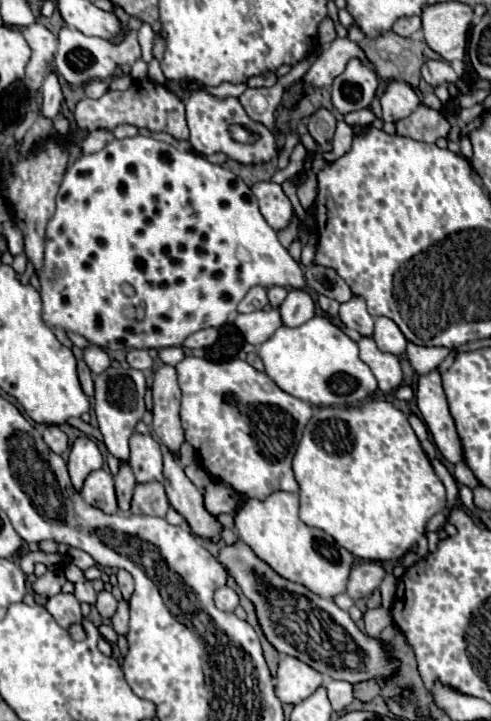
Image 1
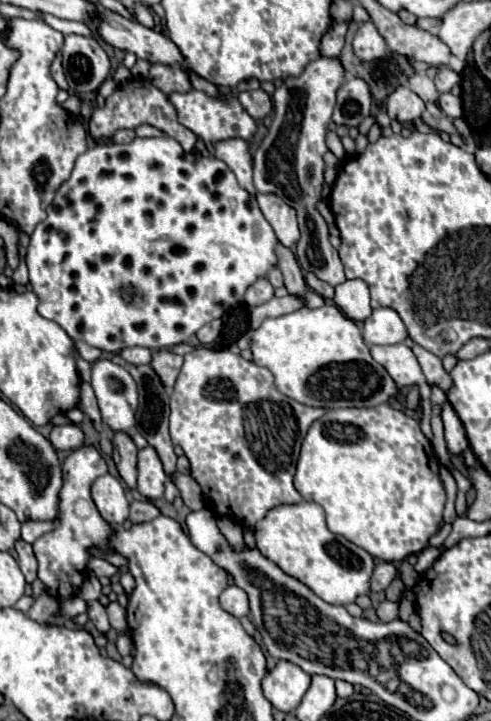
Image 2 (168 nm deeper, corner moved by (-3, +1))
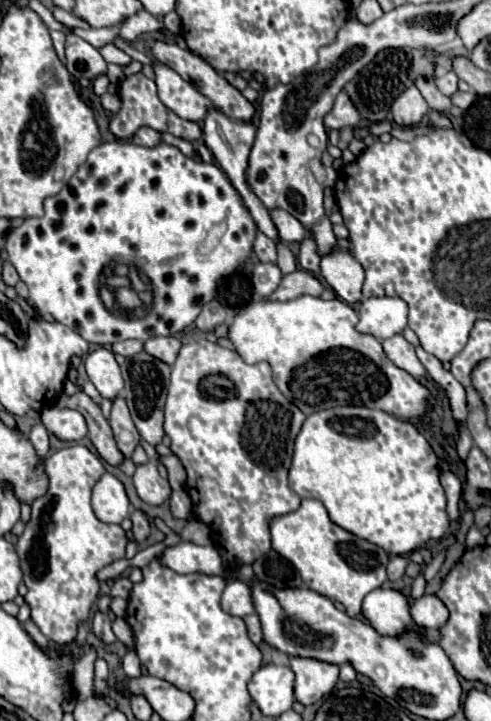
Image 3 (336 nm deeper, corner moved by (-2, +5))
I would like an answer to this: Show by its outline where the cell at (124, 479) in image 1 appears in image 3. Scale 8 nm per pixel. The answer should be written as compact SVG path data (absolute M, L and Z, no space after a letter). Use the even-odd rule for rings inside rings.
M122 397L112 403L112 413L110 413L108 421L110 421L110 427L114 431L114 439L116 439L120 453L126 459L132 459L132 453L140 441L140 433L136 431L132 417L128 415L128 407L126 407Z

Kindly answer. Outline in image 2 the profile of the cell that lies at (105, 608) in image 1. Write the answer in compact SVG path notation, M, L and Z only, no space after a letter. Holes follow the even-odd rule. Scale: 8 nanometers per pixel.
M109 603L107 607L107 615L109 615L109 623L111 627L121 635L127 631L127 621L125 621L125 609L119 603Z

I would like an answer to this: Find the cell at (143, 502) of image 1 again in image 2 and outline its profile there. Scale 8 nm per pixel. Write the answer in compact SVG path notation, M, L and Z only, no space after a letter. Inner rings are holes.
M133 501L131 503L131 511L129 511L129 519L131 523L147 523L151 519L155 519L157 515L161 515L161 511L149 503L149 501Z

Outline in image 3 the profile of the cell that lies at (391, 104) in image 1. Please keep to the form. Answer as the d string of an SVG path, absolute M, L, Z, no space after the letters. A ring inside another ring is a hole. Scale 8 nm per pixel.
M416 85L408 87L402 95L398 95L390 107L392 119L398 125L412 125L418 123L428 111L428 103L424 101L422 93L418 91Z

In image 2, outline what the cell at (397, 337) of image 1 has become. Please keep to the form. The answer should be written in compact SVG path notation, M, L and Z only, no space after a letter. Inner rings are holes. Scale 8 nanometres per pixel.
M391 307L373 309L371 317L363 321L363 339L367 345L395 345L405 341L405 337L407 329Z

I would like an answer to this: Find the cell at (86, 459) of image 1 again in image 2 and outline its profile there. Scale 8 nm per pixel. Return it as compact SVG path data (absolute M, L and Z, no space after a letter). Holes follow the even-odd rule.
M79 447L67 455L63 461L63 487L59 491L59 515L55 529L41 535L33 543L33 553L37 559L37 577L43 581L49 595L59 599L59 603L75 597L79 593L83 579L87 577L87 563L91 559L91 549L103 549L105 553L115 553L111 549L113 527L99 515L91 499L91 483L107 473L107 463L95 447Z

